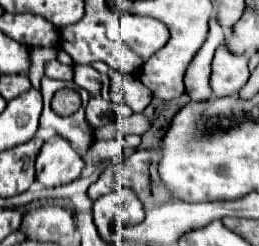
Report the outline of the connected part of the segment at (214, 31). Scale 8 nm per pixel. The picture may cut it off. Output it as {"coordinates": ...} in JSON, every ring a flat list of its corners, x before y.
{"coordinates":[[215,19,209,21,207,41,203,43,203,47,199,49,199,53,195,55,195,59,191,61,185,73,185,91,191,97,191,101,205,101,211,97,211,85,209,85,211,61,217,45,223,41,225,41,225,33,219,27,219,23]]}

